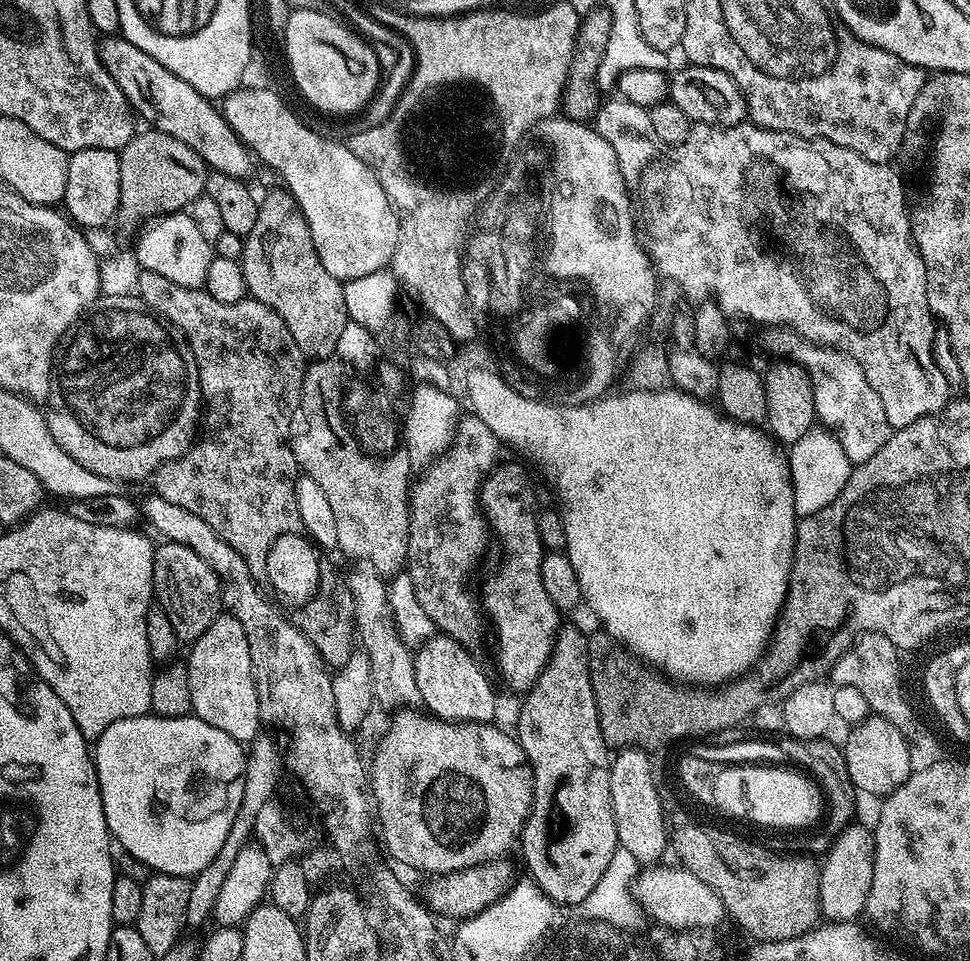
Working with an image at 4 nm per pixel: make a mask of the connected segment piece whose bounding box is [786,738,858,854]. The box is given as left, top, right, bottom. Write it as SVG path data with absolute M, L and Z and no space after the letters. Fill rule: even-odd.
M792 738L787 741L786 756L789 761L791 759L797 760L801 764L797 764L801 769L811 773L822 793L823 799L826 801L826 815L822 820L824 832L820 832L817 836L809 838L809 849L807 848L807 851L812 854L817 854L816 852L820 852L819 854L827 853L828 849L832 847L832 842L836 839L837 834L853 823L854 816L852 816L852 811L855 810L856 799L858 799L858 793L852 787L850 770L846 770L846 758L844 757L841 745L839 743L835 744L832 738L802 741Z

